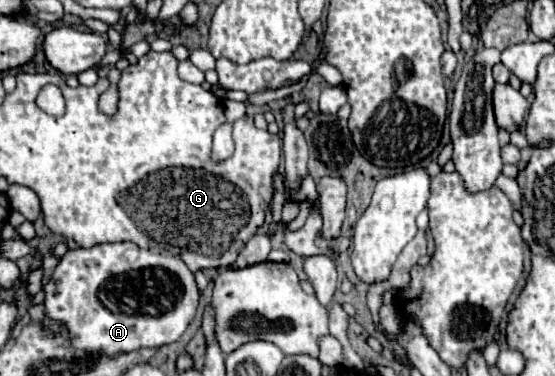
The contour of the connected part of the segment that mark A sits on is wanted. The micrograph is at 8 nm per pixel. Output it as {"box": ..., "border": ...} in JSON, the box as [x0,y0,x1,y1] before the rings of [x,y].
{"box":[42,241,200,357],"border":[[[130,241],[96,245],[90,249],[68,249],[66,255],[60,257],[50,275],[50,281],[42,287],[42,291],[46,315],[54,321],[60,321],[68,329],[70,345],[74,345],[74,349],[102,353],[106,357],[118,357],[118,353],[130,353],[142,347],[158,349],[162,345],[178,341],[194,319],[200,299],[194,273],[182,259],[150,253]]]}

